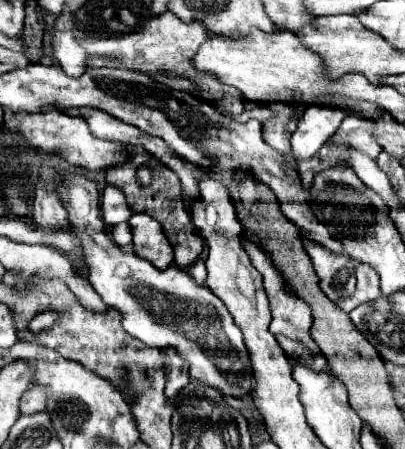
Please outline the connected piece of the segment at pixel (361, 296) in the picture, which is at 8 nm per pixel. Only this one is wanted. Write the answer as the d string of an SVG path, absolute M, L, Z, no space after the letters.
M358 265L356 277L358 277L356 291L348 299L340 299L340 303L336 303L346 313L350 313L360 303L370 303L372 299L378 299L382 295L378 289L378 275L376 275L376 271L372 271L372 267Z

